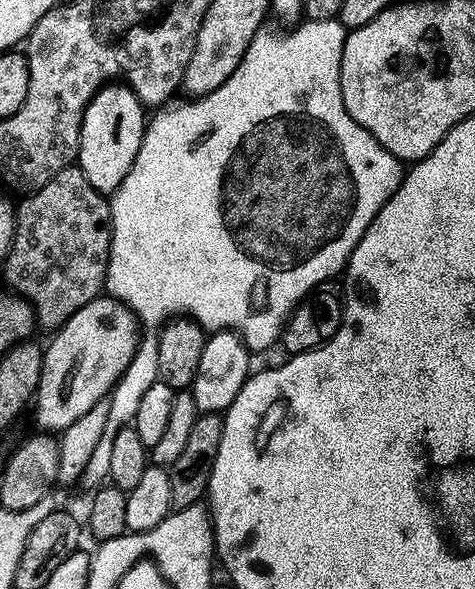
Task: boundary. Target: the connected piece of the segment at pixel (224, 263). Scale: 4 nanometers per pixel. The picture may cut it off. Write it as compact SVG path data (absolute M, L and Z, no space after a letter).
M305 19L291 30L293 32L267 32L267 30L257 32L242 62L238 62L234 74L230 74L230 78L226 78L226 82L222 82L218 90L188 102L192 104L180 104L177 108L168 106L157 111L160 113L153 120L151 117L147 121L144 140L140 144L134 166L111 197L112 249L108 255L106 288L115 299L121 304L127 304L136 313L143 327L145 324L154 330L145 340L143 337L130 366L120 375L110 393L109 420L79 479L79 483L85 484L88 490L95 490L108 480L114 438L120 433L120 429L129 427L135 421L138 406L142 403L146 390L150 390L150 386L158 378L156 371L160 333L156 330L164 328L173 318L198 318L200 327L205 330L231 330L237 333L250 350L268 348L275 340L277 343L281 339L292 309L313 290L319 289L323 285L320 284L323 280L330 279L339 268L341 271L347 265L348 257L355 250L358 241L364 237L364 231L371 226L373 218L382 211L384 203L400 189L400 184L404 181L406 168L402 161L385 150L362 125L354 122L354 118L350 118L344 105L340 89L340 63L346 35L344 25L339 19Z

